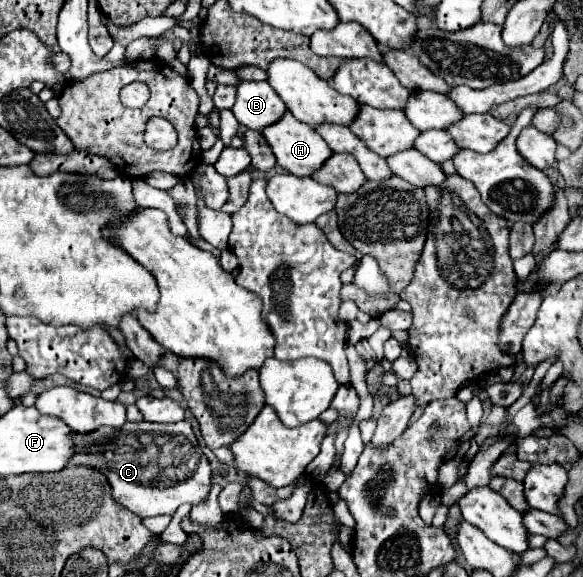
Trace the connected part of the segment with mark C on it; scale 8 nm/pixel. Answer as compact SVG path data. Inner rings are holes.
M182 420L174 424L154 424L154 422L126 422L124 428L102 426L96 432L78 434L72 432L74 456L70 456L68 466L90 466L102 472L112 488L114 502L122 504L136 516L160 516L174 514L182 504L198 504L206 498L210 490L212 468L208 458L198 446L198 440L192 432L192 426ZM134 426L134 428L130 428ZM168 434L168 436L164 436ZM166 444L168 448L178 448L178 464L176 468L160 468L158 454Z

